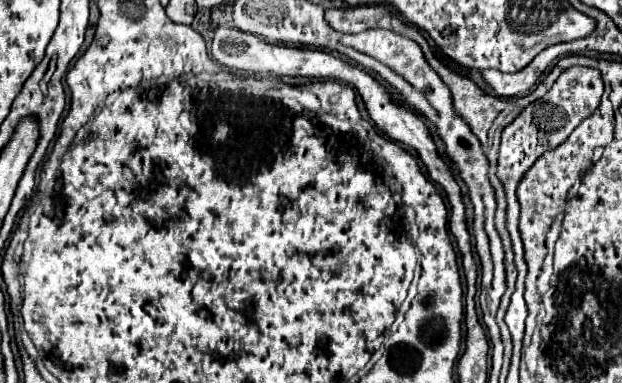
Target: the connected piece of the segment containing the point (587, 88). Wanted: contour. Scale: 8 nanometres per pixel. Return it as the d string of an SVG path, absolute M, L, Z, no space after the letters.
M582 66L568 68L568 70L564 70L560 74L560 78L548 90L546 96L542 96L540 100L536 100L530 106L526 106L518 114L518 118L502 130L500 160L498 160L498 178L504 182L504 190L506 190L506 200L508 200L508 230L510 230L510 238L512 238L512 244L514 244L516 264L526 264L526 260L524 260L524 248L522 248L522 238L520 238L520 230L518 230L518 210L516 210L516 206L518 206L516 200L518 198L516 198L516 188L518 188L520 180L524 178L524 174L528 172L528 168L546 150L552 150L552 148L560 146L572 134L572 130L598 108L602 92L604 92L604 84L602 84L600 70L582 68Z

